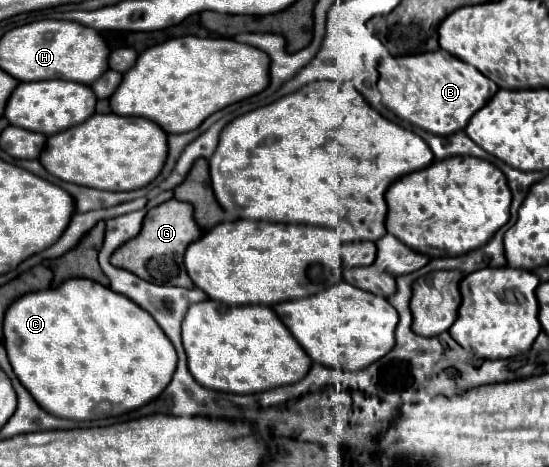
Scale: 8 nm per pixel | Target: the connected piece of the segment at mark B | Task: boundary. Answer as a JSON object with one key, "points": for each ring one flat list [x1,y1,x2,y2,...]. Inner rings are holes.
{"points":[[437,50,437,52,425,52,425,54,417,54,417,56,385,56,379,64,379,92,383,96,383,106,389,108,397,118,423,128,431,134,437,136,449,136,455,134,459,130,465,130,469,118,481,110,499,90,497,84,493,80,489,80,487,76,483,76,475,66,455,58,453,54,445,52,445,50]]}

